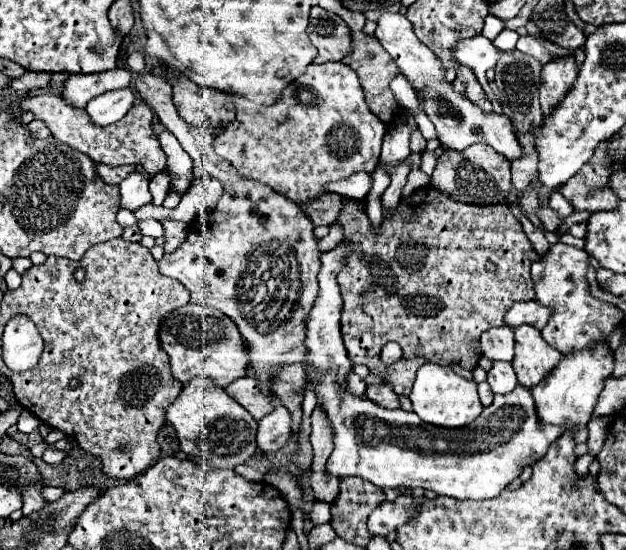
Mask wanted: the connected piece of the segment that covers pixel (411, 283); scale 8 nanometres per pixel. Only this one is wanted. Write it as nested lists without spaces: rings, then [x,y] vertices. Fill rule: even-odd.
[[[422,187],[402,199],[394,213],[398,215],[384,219],[378,231],[370,227],[366,211],[360,209],[356,201],[346,201],[338,217],[346,231],[344,241],[352,247],[348,265],[338,275],[344,299],[342,337],[348,359],[354,365],[366,365],[370,373],[388,377],[398,395],[410,395],[416,369],[426,361],[440,365],[458,363],[464,369],[476,367],[482,357],[478,345],[480,335],[492,327],[504,325],[504,315],[516,301],[534,299],[530,265],[538,259],[538,253],[532,249],[520,221],[512,215],[512,209],[506,203],[488,207],[466,205],[452,201],[434,187]],[[486,261],[492,261],[496,271],[488,271]],[[388,341],[400,343],[404,353],[398,363],[384,367],[380,361],[380,349]]]

